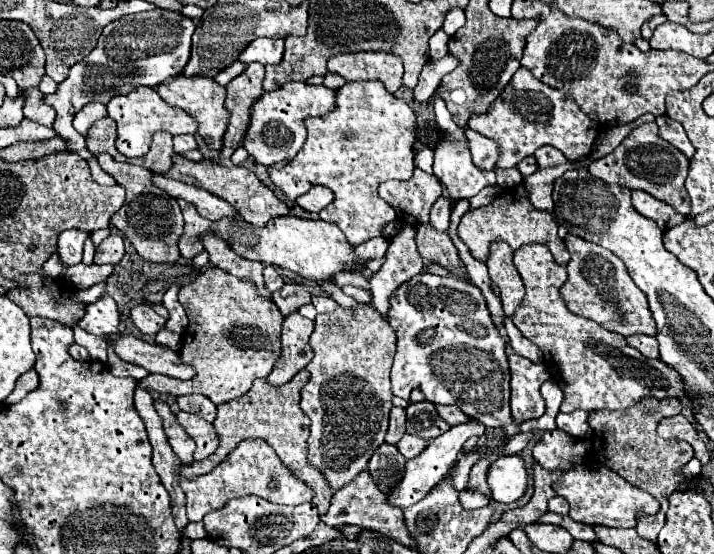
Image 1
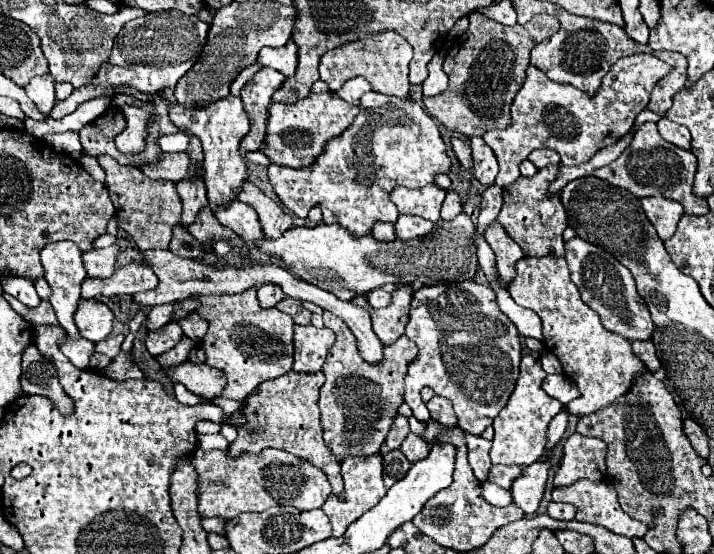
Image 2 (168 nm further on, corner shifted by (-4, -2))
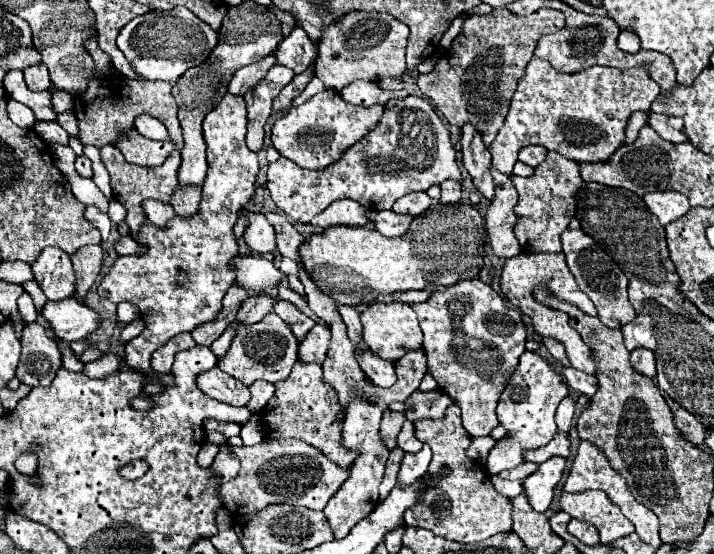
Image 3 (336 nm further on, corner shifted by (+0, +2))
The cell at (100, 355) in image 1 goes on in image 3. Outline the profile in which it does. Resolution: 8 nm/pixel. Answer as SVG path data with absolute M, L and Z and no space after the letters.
M47 246L31 264L31 270L49 300L57 302L75 296L75 270L67 252Z

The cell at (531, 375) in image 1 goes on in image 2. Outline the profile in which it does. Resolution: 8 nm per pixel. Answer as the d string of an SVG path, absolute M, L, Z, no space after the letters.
M527 354L523 356L521 360L521 374L519 374L519 380L517 380L517 386L509 398L509 402L505 404L505 408L499 412L499 416L495 418L493 422L493 428L495 428L495 438L493 438L493 448L491 448L491 460L493 464L517 464L517 466L529 466L533 462L537 462L543 452L545 452L545 444L547 444L547 426L551 422L553 416L557 416L563 408L563 404L555 398L551 398L543 388L543 380L545 380L545 370L541 368L541 360Z

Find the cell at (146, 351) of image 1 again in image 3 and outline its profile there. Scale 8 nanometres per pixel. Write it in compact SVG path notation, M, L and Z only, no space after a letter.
M217 366L211 368L211 370L201 372L197 376L197 386L207 396L211 396L211 398L215 398L219 402L225 402L225 404L245 406L249 402L249 390L247 390L247 386L241 384L239 380L227 376Z

